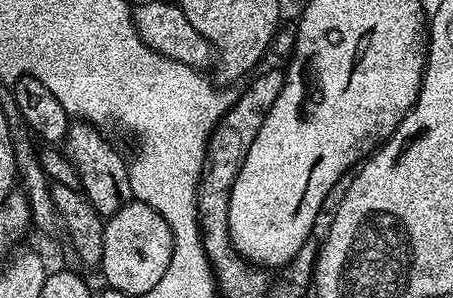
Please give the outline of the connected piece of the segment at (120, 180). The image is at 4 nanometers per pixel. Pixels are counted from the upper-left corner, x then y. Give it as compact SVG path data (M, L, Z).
M72 122L68 125L68 132L64 136L62 151L80 175L79 191L92 203L94 210L105 218L118 214L122 206L126 206L133 199L128 173L128 160L120 157L120 152L104 137L105 133L95 124Z

